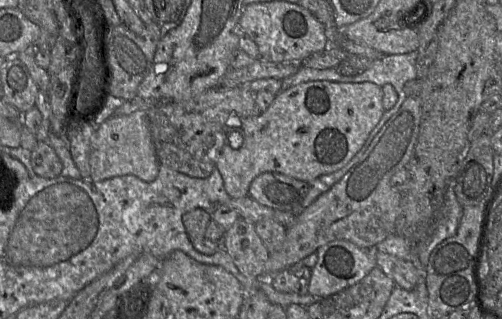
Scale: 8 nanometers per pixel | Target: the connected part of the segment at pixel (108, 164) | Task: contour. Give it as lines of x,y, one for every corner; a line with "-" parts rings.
137,110
125,116
111,116
96,126
91,138
89,162
93,180
133,175
144,182
154,181
160,164
152,142
147,111

